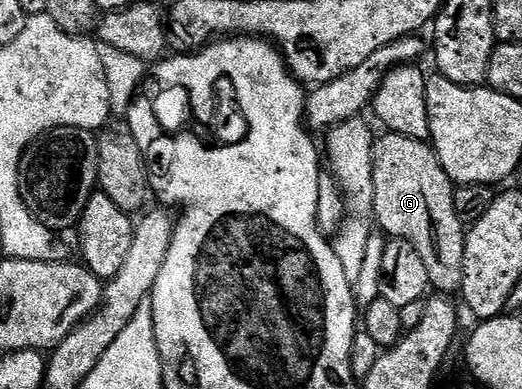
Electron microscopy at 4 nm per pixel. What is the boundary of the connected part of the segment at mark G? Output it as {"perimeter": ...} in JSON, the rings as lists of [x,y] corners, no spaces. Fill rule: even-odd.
{"perimeter":[[[389,131],[383,134],[374,142],[373,220],[377,228],[379,225],[387,233],[387,238],[412,243],[420,259],[424,259],[424,267],[428,267],[431,286],[439,294],[453,294],[453,289],[455,292],[462,287],[467,235],[454,206],[456,185],[450,181],[440,159],[426,141]]]}

